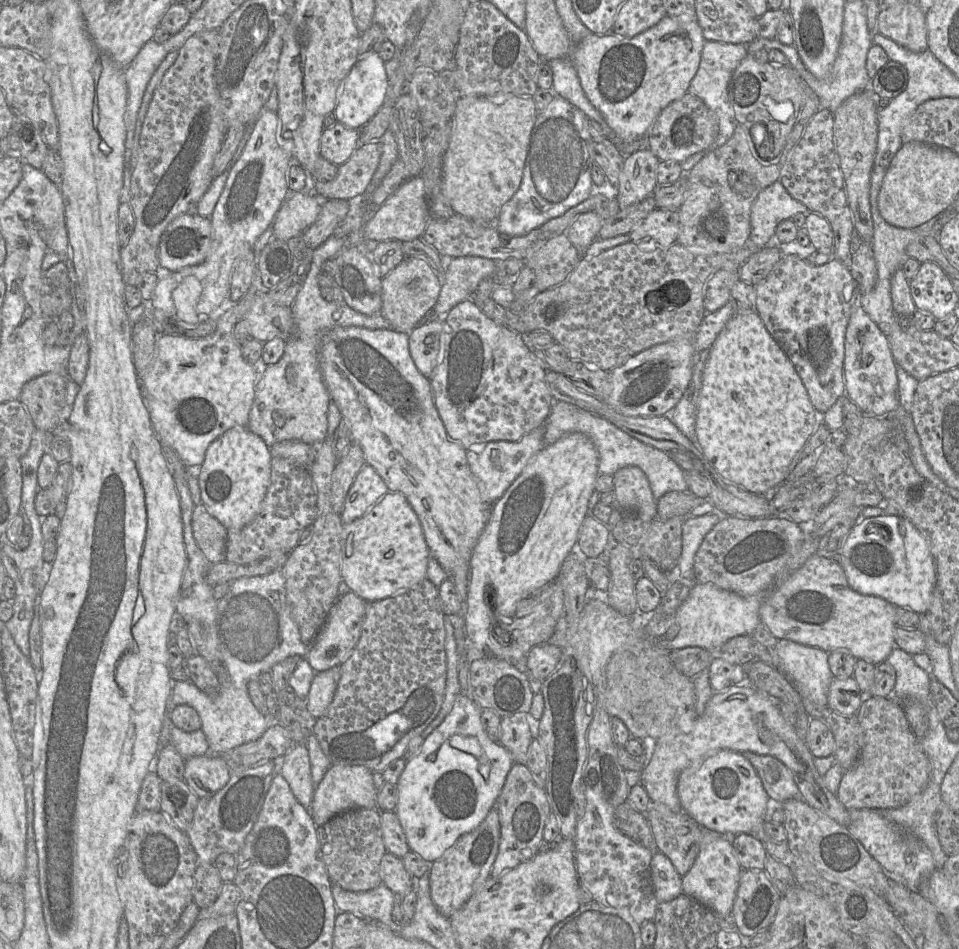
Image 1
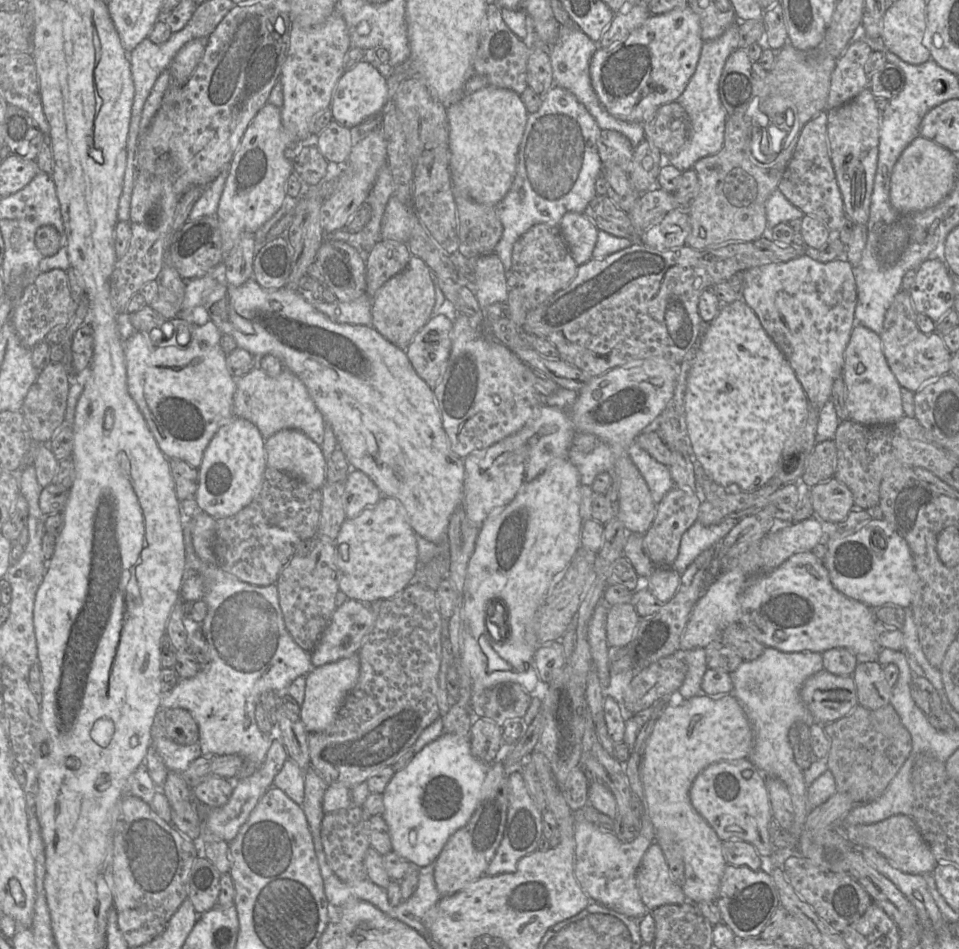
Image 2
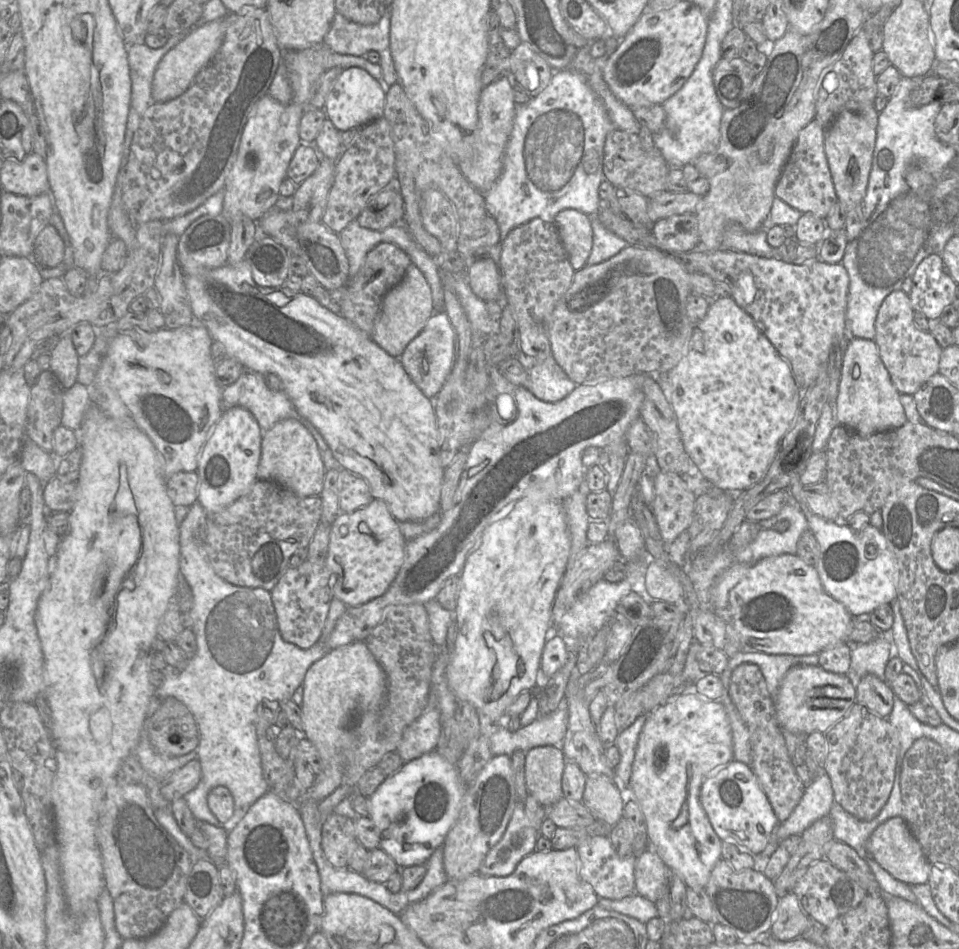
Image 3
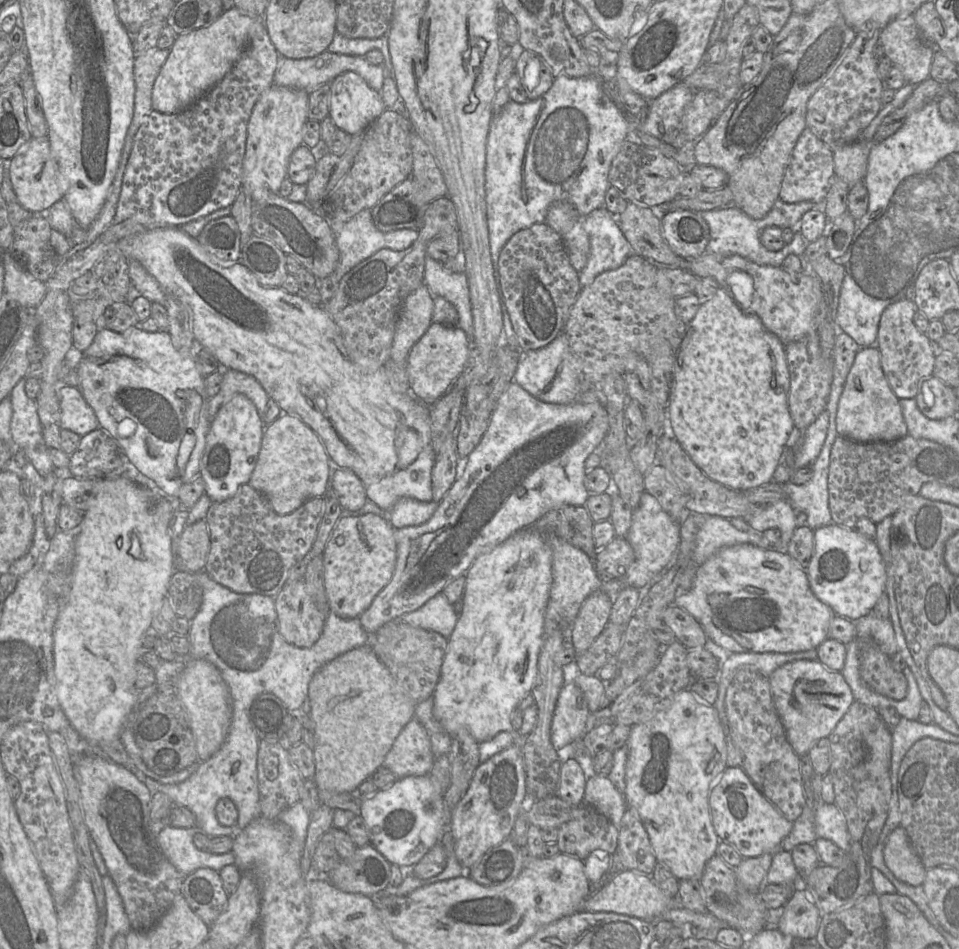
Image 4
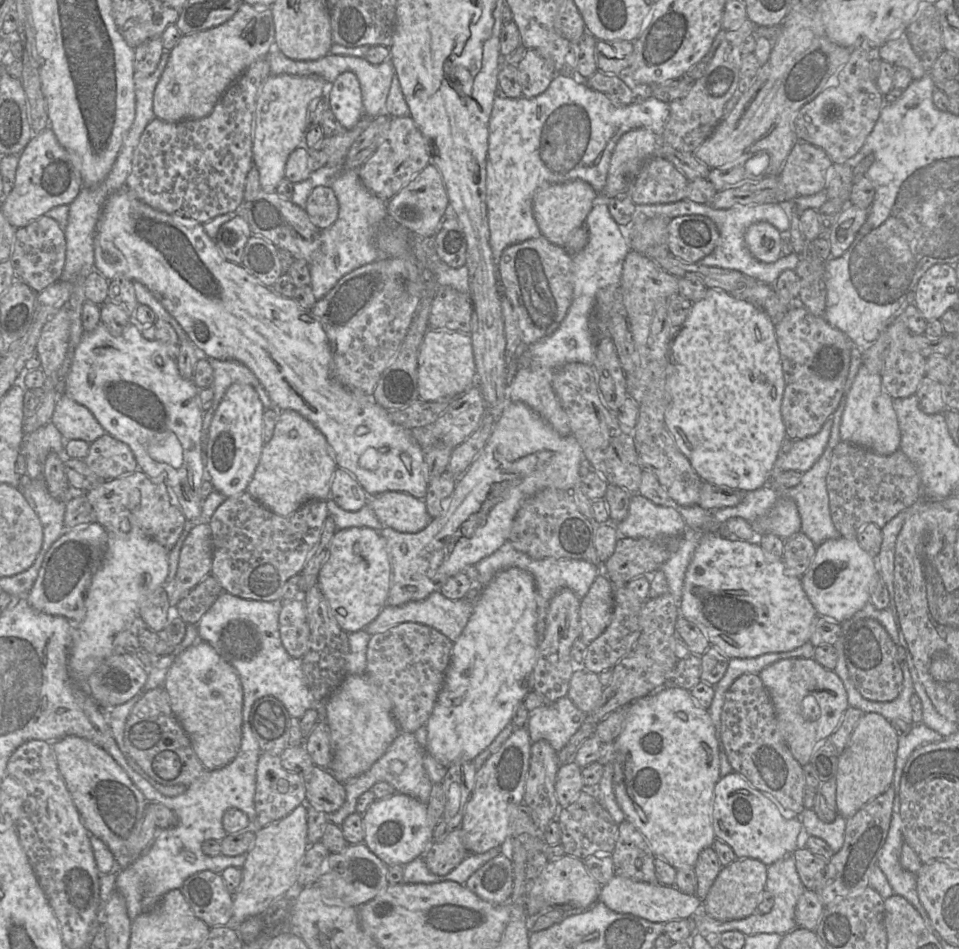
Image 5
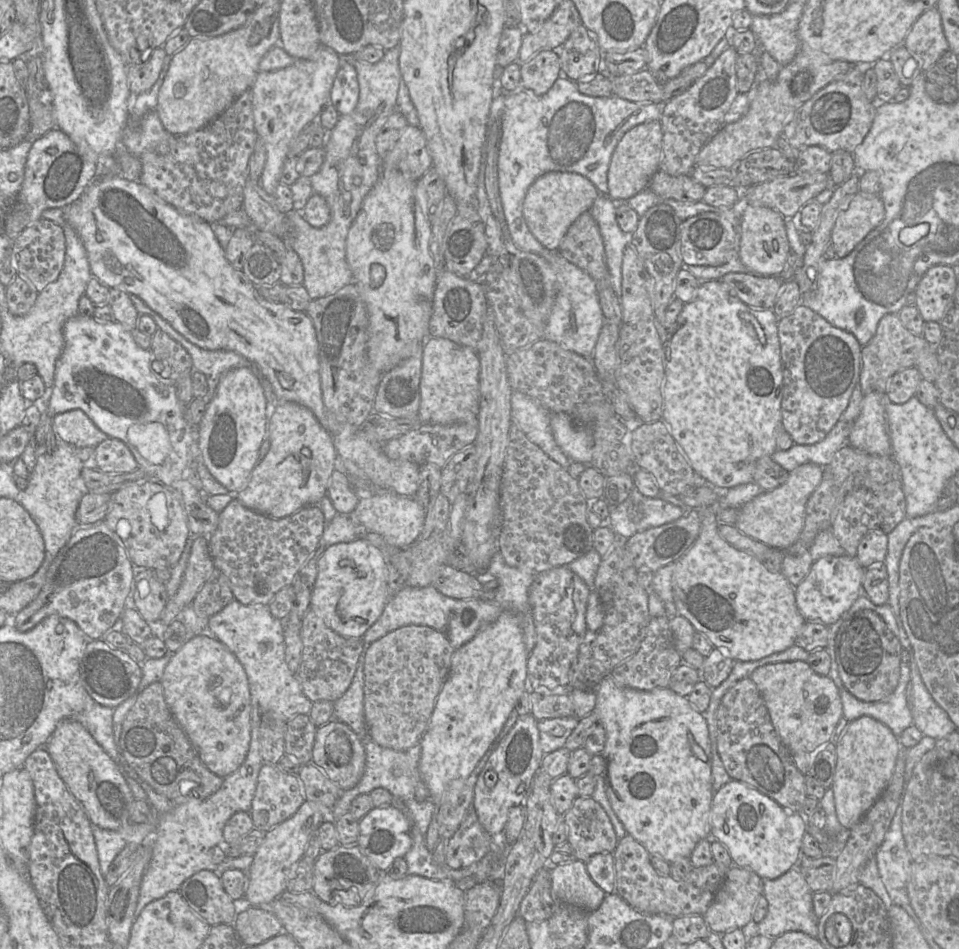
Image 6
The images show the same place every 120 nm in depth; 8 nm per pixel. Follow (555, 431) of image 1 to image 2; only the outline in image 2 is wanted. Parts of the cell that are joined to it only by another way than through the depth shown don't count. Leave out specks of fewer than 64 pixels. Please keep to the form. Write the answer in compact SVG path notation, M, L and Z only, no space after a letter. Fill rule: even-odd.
M598 440L595 448L584 453L578 451L572 444L568 459L575 465L580 477L580 484L591 486L595 477L601 472L611 472L614 466L614 455L610 447ZM636 442L629 447L629 456L643 476L653 501L656 504L659 503L664 495L675 486L669 467L656 461Z

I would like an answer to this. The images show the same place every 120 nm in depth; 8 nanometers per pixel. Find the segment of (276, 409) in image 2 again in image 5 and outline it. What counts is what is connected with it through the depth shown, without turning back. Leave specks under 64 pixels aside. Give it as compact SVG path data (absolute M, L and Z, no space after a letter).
M208 358L209 363L214 372L214 380L212 387L214 391L213 403L211 407L204 413L201 440L203 440L202 449L207 453L209 427L221 399L225 392L232 384L248 384L252 386L258 393L259 398L263 404L263 409L271 406L273 403L266 390L260 384L260 381L255 374L244 364L234 360L219 360L215 358Z

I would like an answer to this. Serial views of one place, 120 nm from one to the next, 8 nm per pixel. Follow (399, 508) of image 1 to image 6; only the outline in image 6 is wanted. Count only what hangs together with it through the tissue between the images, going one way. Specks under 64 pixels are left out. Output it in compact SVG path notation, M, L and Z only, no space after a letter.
M362 538L327 547L318 560L310 609L345 638L362 639L388 602L388 567L384 552Z

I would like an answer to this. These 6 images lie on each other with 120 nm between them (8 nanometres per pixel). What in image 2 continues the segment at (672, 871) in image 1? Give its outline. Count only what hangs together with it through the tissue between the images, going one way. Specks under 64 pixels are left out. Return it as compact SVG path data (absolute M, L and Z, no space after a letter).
M656 842L650 845L641 860L636 883L643 904L651 913L659 906L687 901L682 887L673 882L663 851Z

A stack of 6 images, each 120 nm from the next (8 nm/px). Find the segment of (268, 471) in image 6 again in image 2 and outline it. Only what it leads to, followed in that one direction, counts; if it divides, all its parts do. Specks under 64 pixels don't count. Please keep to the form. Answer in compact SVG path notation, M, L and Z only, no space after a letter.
M282 429L264 443L268 467L291 474L321 490L326 482L327 460L321 447L311 438L296 429Z

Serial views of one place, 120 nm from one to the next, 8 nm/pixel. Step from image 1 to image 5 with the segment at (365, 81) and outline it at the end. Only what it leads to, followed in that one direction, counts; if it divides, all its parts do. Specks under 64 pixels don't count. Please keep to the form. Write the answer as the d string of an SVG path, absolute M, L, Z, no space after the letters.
M353 72L341 73L328 85L327 99L342 129L352 129L364 114L360 84Z

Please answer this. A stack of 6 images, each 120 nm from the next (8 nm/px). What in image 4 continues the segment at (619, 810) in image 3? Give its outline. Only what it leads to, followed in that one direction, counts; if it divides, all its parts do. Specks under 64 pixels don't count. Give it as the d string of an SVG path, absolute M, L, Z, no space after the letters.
M588 776L583 803L603 814L619 829L627 807L626 799L608 777Z

